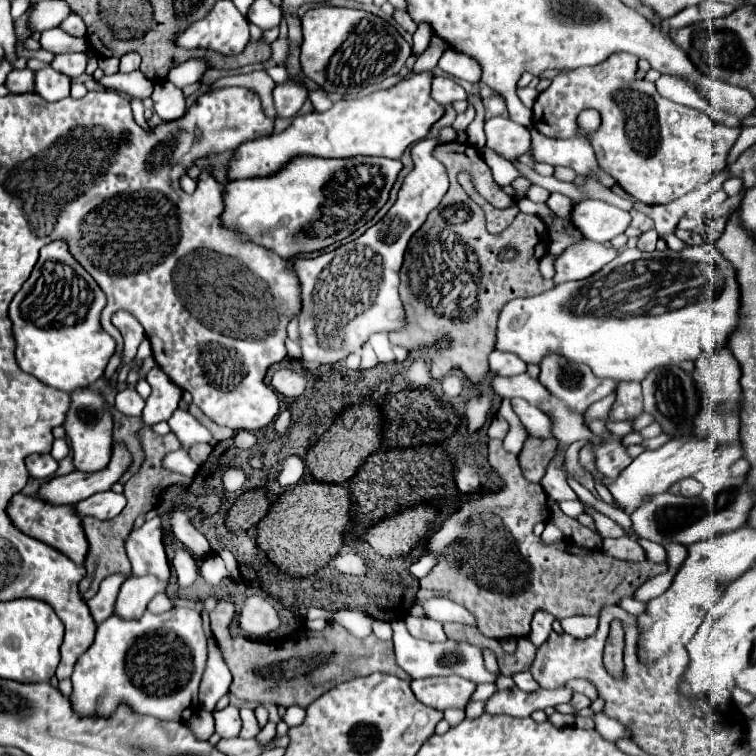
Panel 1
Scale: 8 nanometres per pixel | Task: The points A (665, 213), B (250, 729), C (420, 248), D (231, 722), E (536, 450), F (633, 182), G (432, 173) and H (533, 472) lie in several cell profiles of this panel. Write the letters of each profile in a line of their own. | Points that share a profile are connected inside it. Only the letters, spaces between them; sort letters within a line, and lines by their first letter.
A
B
C
D
E H
F
G

